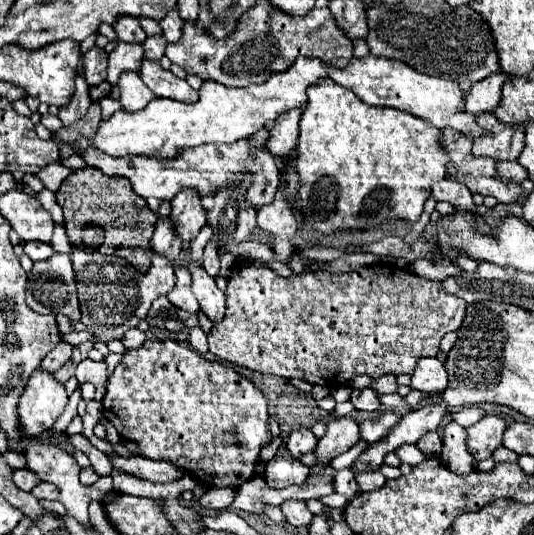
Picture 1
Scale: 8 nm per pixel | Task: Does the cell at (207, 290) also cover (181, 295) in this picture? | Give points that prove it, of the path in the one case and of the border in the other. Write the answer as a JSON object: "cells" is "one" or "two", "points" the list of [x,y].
{"cells":"two","points":[[187,266],[188,270],[192,273],[192,292],[194,292],[196,298],[198,299],[200,310]]}

